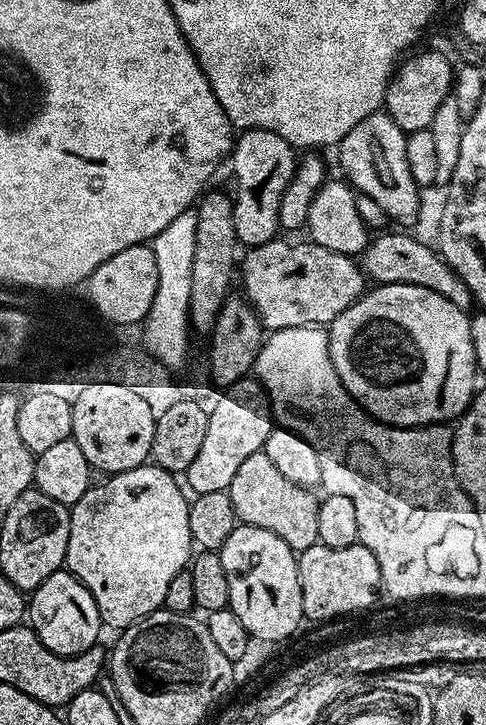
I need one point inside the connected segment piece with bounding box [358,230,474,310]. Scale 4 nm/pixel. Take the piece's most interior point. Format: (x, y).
(393, 258)

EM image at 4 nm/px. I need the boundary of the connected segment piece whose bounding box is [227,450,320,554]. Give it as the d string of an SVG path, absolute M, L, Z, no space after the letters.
M263 450L250 454L242 466L238 466L238 474L234 474L234 482L230 482L227 491L230 502L234 502L234 510L239 523L258 526L262 530L270 530L270 534L278 534L286 546L299 554L318 542L318 506L320 500L317 493L310 488L294 486L266 458Z

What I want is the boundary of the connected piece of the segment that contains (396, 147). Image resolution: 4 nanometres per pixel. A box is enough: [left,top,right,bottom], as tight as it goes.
[338,110,422,226]

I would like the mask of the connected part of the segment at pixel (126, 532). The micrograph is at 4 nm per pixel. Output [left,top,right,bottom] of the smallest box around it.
[64,462,194,630]

